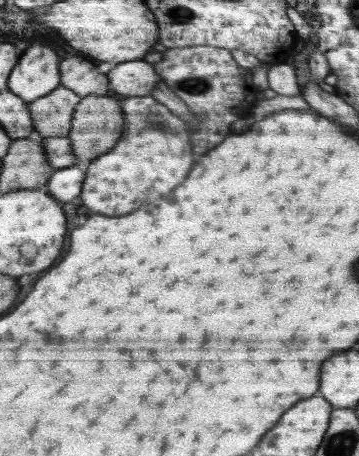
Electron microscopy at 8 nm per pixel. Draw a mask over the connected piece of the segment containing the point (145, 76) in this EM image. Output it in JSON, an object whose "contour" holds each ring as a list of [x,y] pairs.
{"contour":[[[126,61],[116,65],[108,75],[110,89],[127,97],[144,97],[162,80],[154,73],[152,65],[144,61]]]}

